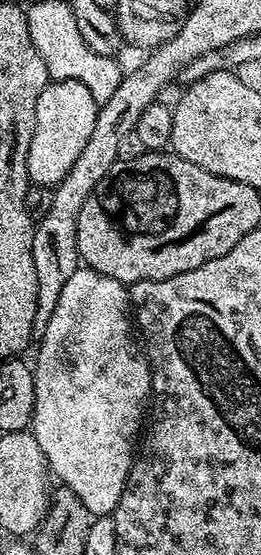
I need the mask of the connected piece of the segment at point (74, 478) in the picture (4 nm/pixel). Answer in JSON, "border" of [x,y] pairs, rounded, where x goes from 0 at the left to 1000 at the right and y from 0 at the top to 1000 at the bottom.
{"border":[[[307,483],[249,505],[249,519],[218,533],[218,555],[203,555],[203,569],[157,598],[165,611],[126,650],[134,733],[115,780],[157,800],[192,852],[207,859],[215,854],[241,867],[230,870],[280,885],[352,930],[437,928],[525,811],[548,723],[559,717],[567,723],[579,710],[579,663],[536,625],[533,631],[517,625],[502,595],[510,602],[490,517],[368,486]]]}

